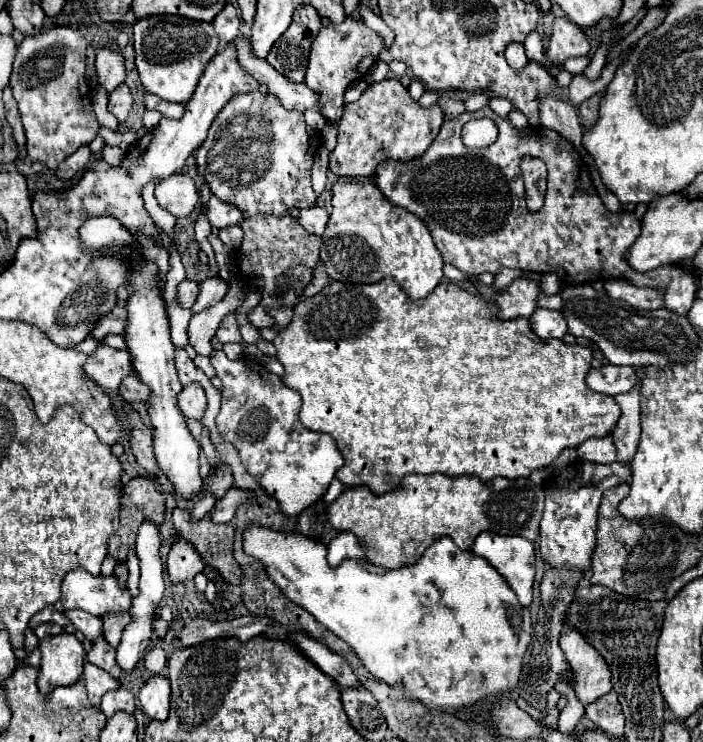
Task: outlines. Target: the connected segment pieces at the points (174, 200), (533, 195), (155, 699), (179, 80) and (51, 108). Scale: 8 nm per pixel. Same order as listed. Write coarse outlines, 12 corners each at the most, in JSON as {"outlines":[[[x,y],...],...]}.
{"outlines":[[[171,175],[155,187],[157,203],[175,217],[197,209],[189,175]],[[523,157],[527,209],[543,207],[547,167],[541,159]],[[153,675],[139,693],[151,719],[167,719],[171,687],[165,675]],[[175,15],[135,21],[143,89],[187,103],[219,39]],[[45,27],[11,89],[27,157],[57,169],[99,131],[85,37]]]}

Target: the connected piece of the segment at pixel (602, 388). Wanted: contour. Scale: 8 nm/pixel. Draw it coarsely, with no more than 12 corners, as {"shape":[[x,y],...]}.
{"shape":[[633,367],[589,369],[587,387],[619,395],[637,383]]}

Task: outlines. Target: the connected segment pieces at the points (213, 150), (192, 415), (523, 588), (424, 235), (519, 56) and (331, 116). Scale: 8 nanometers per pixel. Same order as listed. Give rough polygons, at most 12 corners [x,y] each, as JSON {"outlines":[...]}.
{"outlines":[[[271,93],[235,95],[197,149],[243,217],[315,205],[319,135]],[[191,383],[179,393],[179,407],[187,419],[205,415],[205,391]],[[483,531],[471,549],[531,605],[535,547]],[[339,179],[321,261],[333,281],[441,283],[423,221]],[[511,43],[505,59],[515,71],[529,63],[521,43]],[[361,19],[321,27],[305,85],[327,121],[377,61],[383,41]]]}

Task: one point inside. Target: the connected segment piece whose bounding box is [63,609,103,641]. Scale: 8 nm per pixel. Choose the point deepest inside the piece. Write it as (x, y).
(91, 626)

